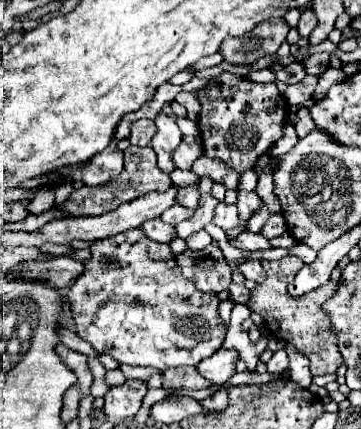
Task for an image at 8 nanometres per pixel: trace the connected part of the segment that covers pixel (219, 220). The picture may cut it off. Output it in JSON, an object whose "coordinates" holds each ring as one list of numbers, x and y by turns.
{"coordinates":[[218,203,216,213,214,213,214,225,222,227,224,231,236,227,238,225,238,209,236,209,236,205]]}

